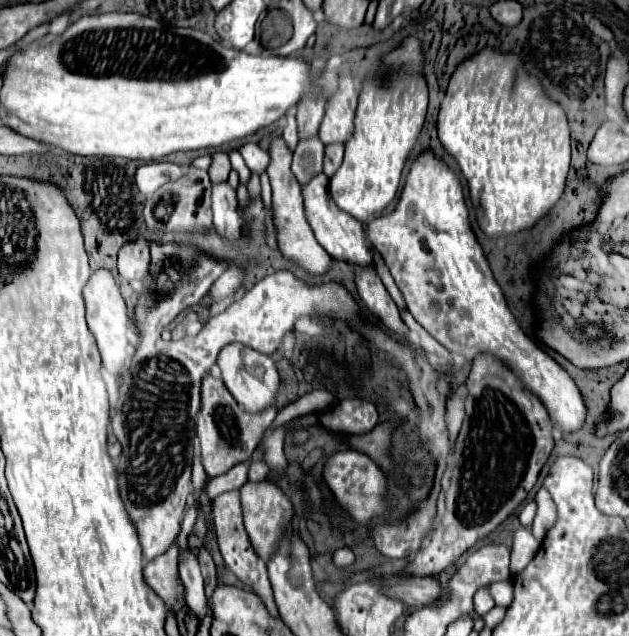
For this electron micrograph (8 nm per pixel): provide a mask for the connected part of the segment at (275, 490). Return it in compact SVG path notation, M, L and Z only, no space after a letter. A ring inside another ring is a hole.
M263 480L263 482L247 482L241 486L241 506L243 506L243 520L249 540L255 552L267 562L275 552L275 548L279 546L283 532L293 520L293 504L277 484Z

